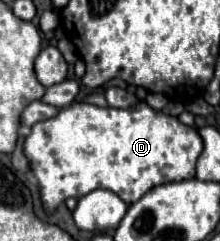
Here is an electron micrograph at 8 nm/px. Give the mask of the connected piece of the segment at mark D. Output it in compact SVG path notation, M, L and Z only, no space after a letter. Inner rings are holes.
M139 101L131 109L71 103L59 109L55 117L35 123L23 143L23 153L29 161L31 173L39 181L39 197L47 215L53 215L55 209L61 203L65 203L65 199L81 199L93 189L109 189L117 193L127 205L131 205L139 201L155 185L195 179L195 161L201 151L203 139L199 137L199 131L195 127L183 125L177 117L151 109L145 101Z

